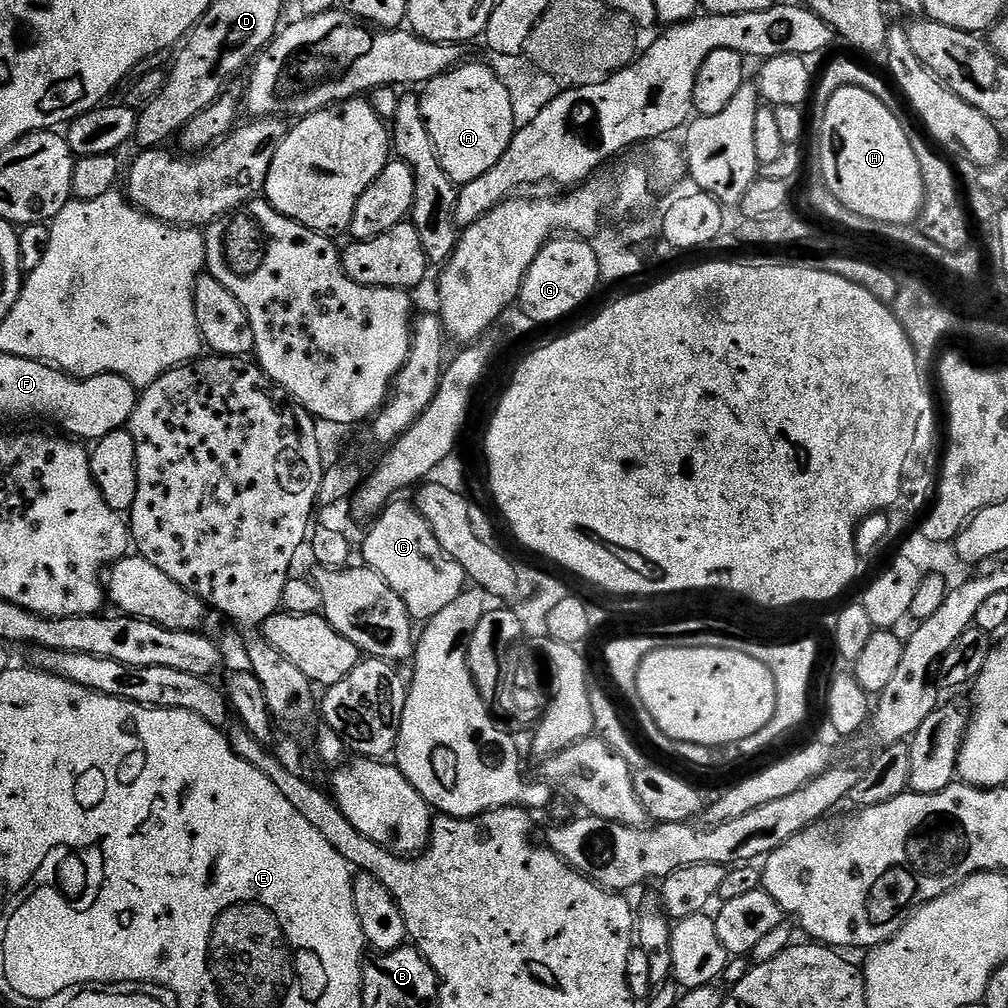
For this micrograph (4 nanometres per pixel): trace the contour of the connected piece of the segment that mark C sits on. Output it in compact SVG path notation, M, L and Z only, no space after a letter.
M399 500L371 521L372 529L364 536L363 563L386 578L390 590L402 598L413 621L426 622L438 614L438 610L446 610L446 606L466 590L466 577L462 566L438 546L438 538L434 538L434 530L430 530L426 518L422 518L419 507Z

